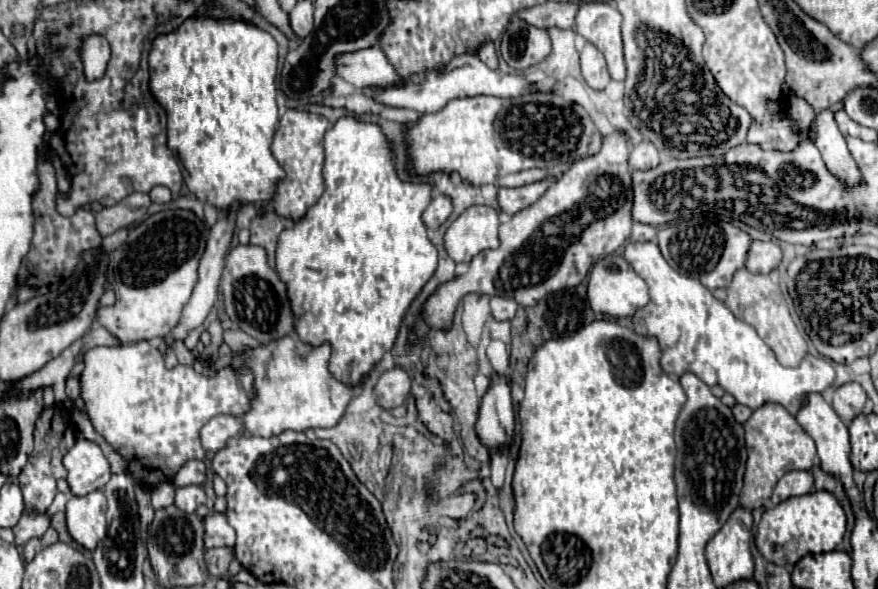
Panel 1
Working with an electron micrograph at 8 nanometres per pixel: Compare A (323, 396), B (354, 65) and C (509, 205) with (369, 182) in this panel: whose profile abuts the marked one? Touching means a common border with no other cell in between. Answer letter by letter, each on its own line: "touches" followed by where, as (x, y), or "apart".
A: touches (328, 361)
B: apart
C: apart

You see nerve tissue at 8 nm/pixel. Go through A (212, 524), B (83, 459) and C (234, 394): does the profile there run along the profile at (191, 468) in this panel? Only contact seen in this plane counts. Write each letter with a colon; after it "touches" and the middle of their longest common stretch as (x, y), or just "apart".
A: apart
B: apart
C: touches (184, 464)

